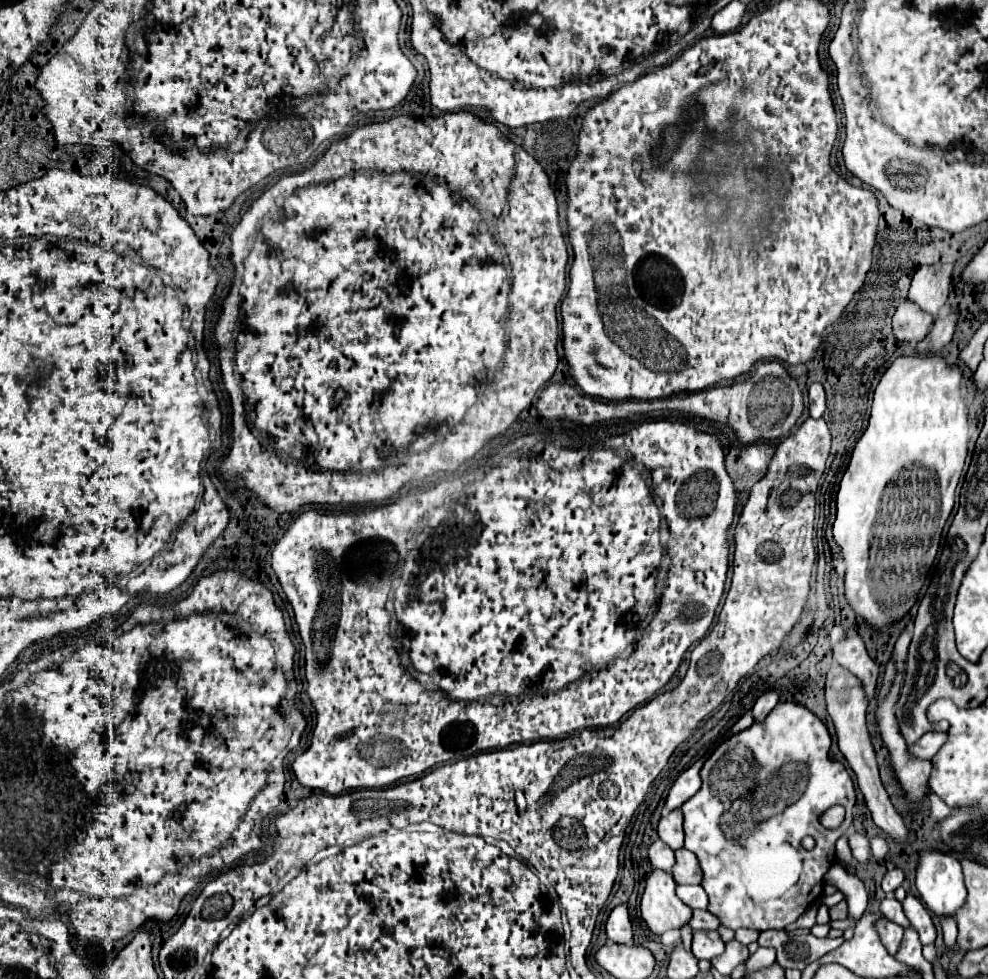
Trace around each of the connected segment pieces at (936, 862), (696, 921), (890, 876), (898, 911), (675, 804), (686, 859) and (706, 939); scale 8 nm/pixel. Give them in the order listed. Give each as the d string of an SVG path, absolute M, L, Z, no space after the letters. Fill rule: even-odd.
M922 849L918 857L918 867L916 867L916 889L920 893L920 899L924 905L936 915L954 915L966 901L966 887L964 887L964 875L958 859L950 857L948 853L942 853L938 849Z
M694 909L692 911L692 919L690 919L690 927L692 929L718 929L720 921L704 909Z
M892 869L892 871L888 871L888 873L884 875L884 879L882 879L882 889L884 889L884 893L892 893L896 887L902 885L902 881L904 881L902 869Z
M886 897L886 899L882 901L882 905L880 905L880 911L882 911L882 915L884 915L886 919L890 919L890 921L902 925L902 927L912 927L910 921L906 919L904 911L902 911L902 905L900 905L894 897Z
M706 754L703 758L696 761L690 769L686 769L684 773L680 773L678 775L678 779L674 781L674 785L670 787L670 793L668 793L668 797L666 797L666 809L678 809L684 801L688 801L698 789L700 789L700 785L702 785L702 781L700 781L700 769L702 769L704 762L710 756L710 754Z
M688 849L676 851L676 865L672 869L672 877L678 885L698 885L702 881L702 871L692 851Z
M694 931L692 939L692 953L698 959L712 959L722 955L724 941L720 939L718 931Z

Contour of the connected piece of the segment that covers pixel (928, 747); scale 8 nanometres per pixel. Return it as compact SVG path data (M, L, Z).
M926 733L916 745L910 745L908 751L914 753L914 757L924 757L924 759L932 759L940 747L946 743L946 733Z

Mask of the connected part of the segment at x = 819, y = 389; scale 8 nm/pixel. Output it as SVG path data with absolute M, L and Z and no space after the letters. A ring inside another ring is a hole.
M812 383L808 389L808 409L810 409L810 417L814 419L820 419L822 413L826 411L824 387L820 383Z

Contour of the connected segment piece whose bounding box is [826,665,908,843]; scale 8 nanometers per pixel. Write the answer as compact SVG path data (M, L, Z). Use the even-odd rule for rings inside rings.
M840 665L832 667L828 671L826 677L826 705L828 705L828 715L834 721L836 727L836 735L838 735L838 745L840 751L844 753L846 761L850 763L852 771L856 773L858 779L858 787L866 799L866 805L872 813L874 823L888 833L896 843L906 843L908 841L908 829L902 821L902 817L896 813L896 809L892 807L888 793L880 781L878 775L878 765L876 765L876 755L874 755L874 747L872 747L872 739L866 727L866 695L862 691L862 685L858 683L858 679L854 675L850 675L846 669L842 669Z

